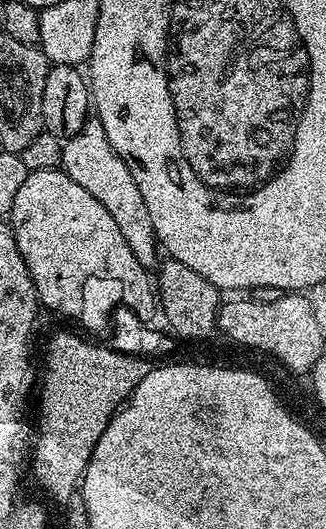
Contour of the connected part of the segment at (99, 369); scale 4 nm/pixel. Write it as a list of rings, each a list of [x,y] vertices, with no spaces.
[[[59,330],[55,334],[54,345],[50,352],[50,377],[46,383],[45,418],[43,420],[41,448],[38,451],[38,475],[42,483],[53,491],[59,499],[70,494],[70,488],[78,477],[83,465],[88,465],[92,453],[96,449],[96,441],[108,429],[111,419],[118,414],[120,405],[125,404],[134,394],[136,385],[144,381],[150,372],[151,364],[141,355],[125,355],[110,345],[101,347],[98,343],[89,343],[78,335],[69,335]]]

